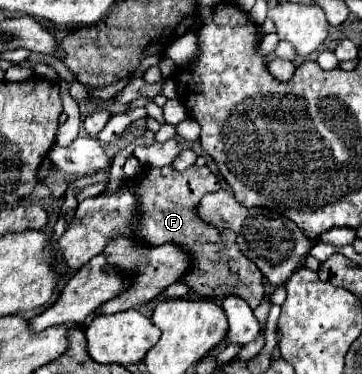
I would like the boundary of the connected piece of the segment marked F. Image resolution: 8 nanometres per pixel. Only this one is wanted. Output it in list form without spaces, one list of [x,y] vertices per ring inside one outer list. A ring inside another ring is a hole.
[[[193,165],[185,171],[175,171],[173,167],[161,167],[161,169],[143,167],[143,171],[127,183],[139,201],[137,229],[133,229],[135,235],[149,245],[177,243],[191,253],[193,267],[181,281],[185,281],[201,297],[209,297],[217,303],[223,301],[223,297],[229,293],[245,299],[251,309],[255,309],[263,301],[265,297],[261,281],[263,275],[257,269],[257,265],[253,265],[253,261],[249,261],[239,251],[235,235],[229,231],[219,233],[217,229],[205,225],[195,215],[195,207],[199,205],[201,197],[221,187],[219,179],[209,171],[207,165],[205,167]]]

